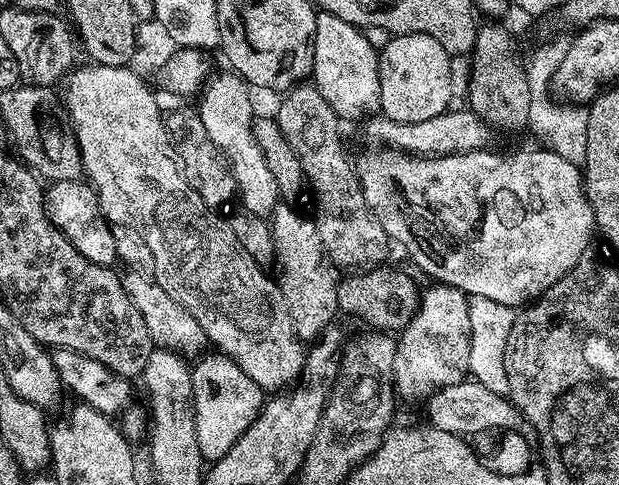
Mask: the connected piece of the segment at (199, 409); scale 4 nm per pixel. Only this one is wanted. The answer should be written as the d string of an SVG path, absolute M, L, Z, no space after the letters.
M219 351L201 356L191 370L196 438L201 458L211 463L222 459L222 455L234 447L236 440L249 429L254 419L258 419L260 410L264 408L266 393L258 387L258 383L254 383L254 379L250 379L250 375L246 375L246 371L242 371L242 367L238 367L238 363Z

